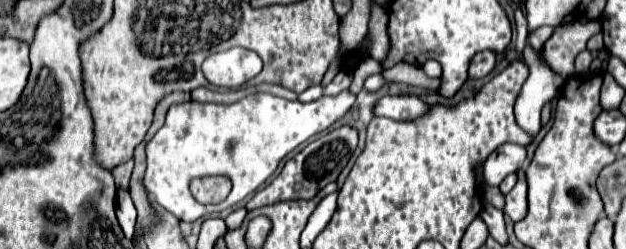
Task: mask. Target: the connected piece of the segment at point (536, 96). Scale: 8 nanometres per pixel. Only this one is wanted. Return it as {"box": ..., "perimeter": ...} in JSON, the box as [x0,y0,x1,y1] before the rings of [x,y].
{"box":[515,47,565,137],"perimeter":[[[525,47],[523,61],[529,67],[529,77],[517,97],[515,119],[527,135],[535,137],[541,129],[541,109],[559,95],[565,79],[547,67],[537,49]]]}

